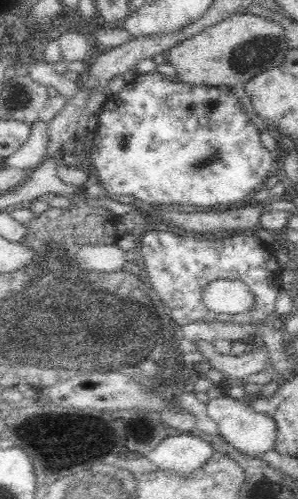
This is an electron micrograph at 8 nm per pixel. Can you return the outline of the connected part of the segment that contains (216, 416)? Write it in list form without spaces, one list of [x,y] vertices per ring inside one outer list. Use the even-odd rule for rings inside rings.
[[[224,392],[218,398],[210,398],[206,402],[206,412],[212,418],[212,422],[218,424],[222,438],[228,440],[236,448],[238,454],[248,454],[252,458],[262,458],[264,452],[274,450],[272,448],[272,442],[274,442],[274,422],[272,422],[272,418],[256,414],[252,410],[252,406],[234,400],[228,392]]]

